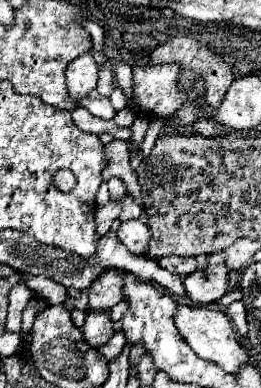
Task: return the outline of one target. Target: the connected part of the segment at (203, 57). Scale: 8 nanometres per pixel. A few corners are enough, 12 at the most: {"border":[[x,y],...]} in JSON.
{"border":[[171,38],[149,64],[177,62],[181,85],[205,78],[205,100],[219,108],[233,82],[231,66],[193,38]]}

